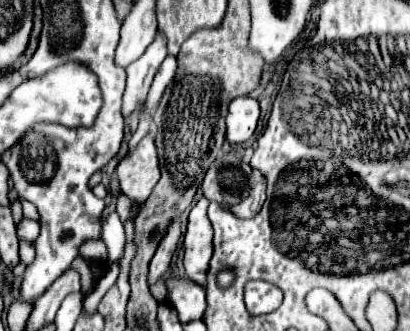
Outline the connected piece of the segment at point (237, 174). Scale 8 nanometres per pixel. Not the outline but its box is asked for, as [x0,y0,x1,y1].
[202,153,266,219]

